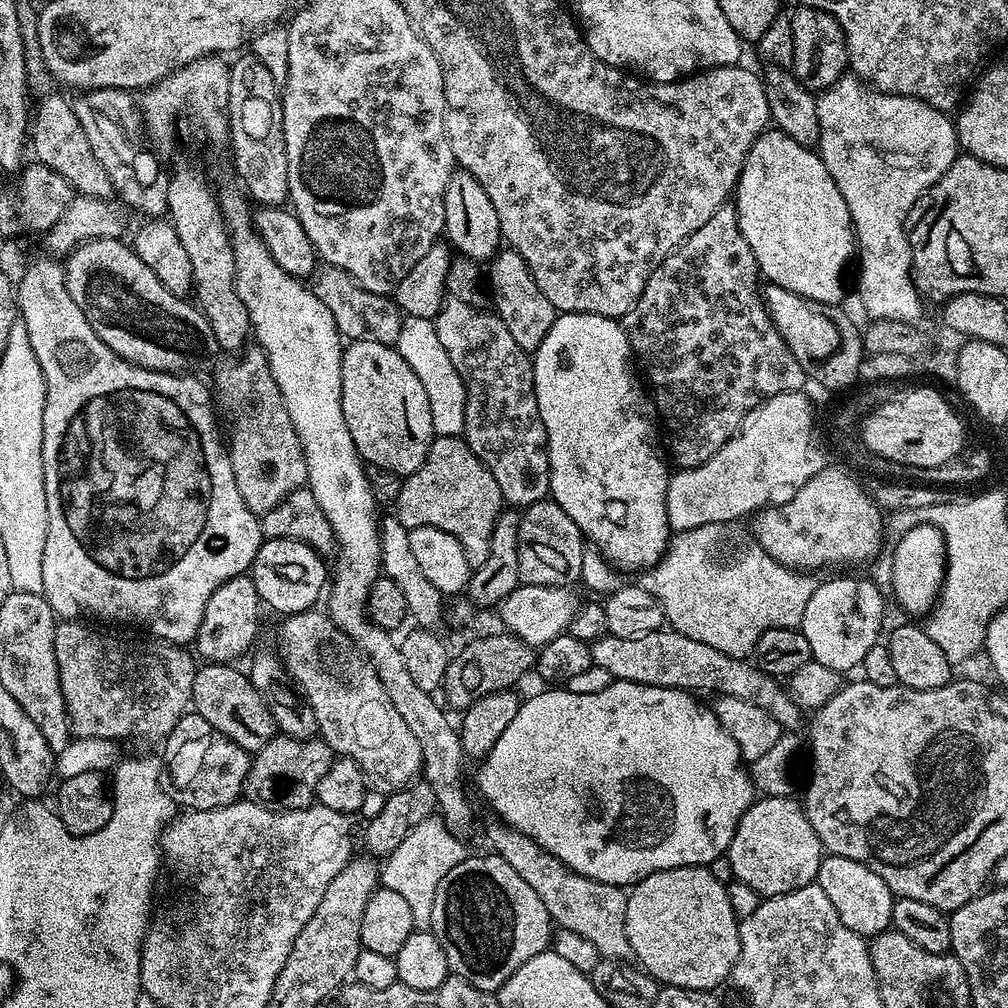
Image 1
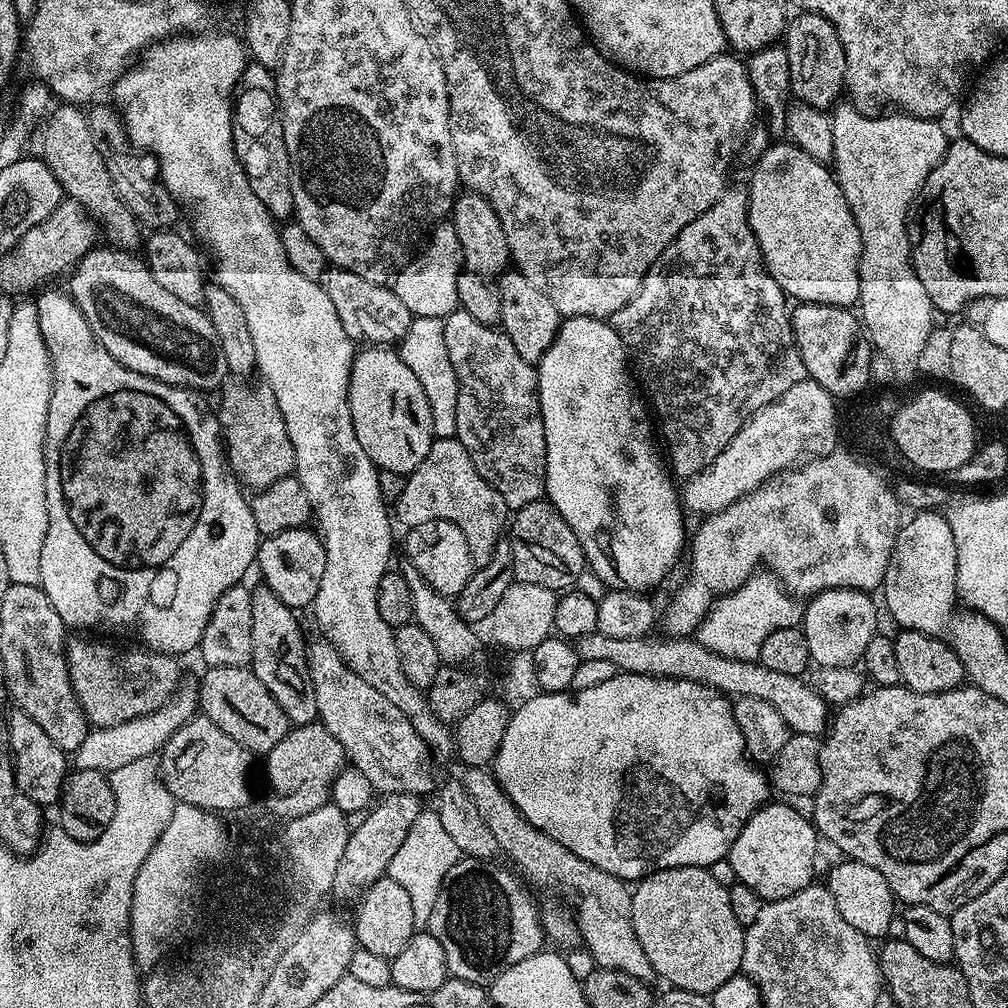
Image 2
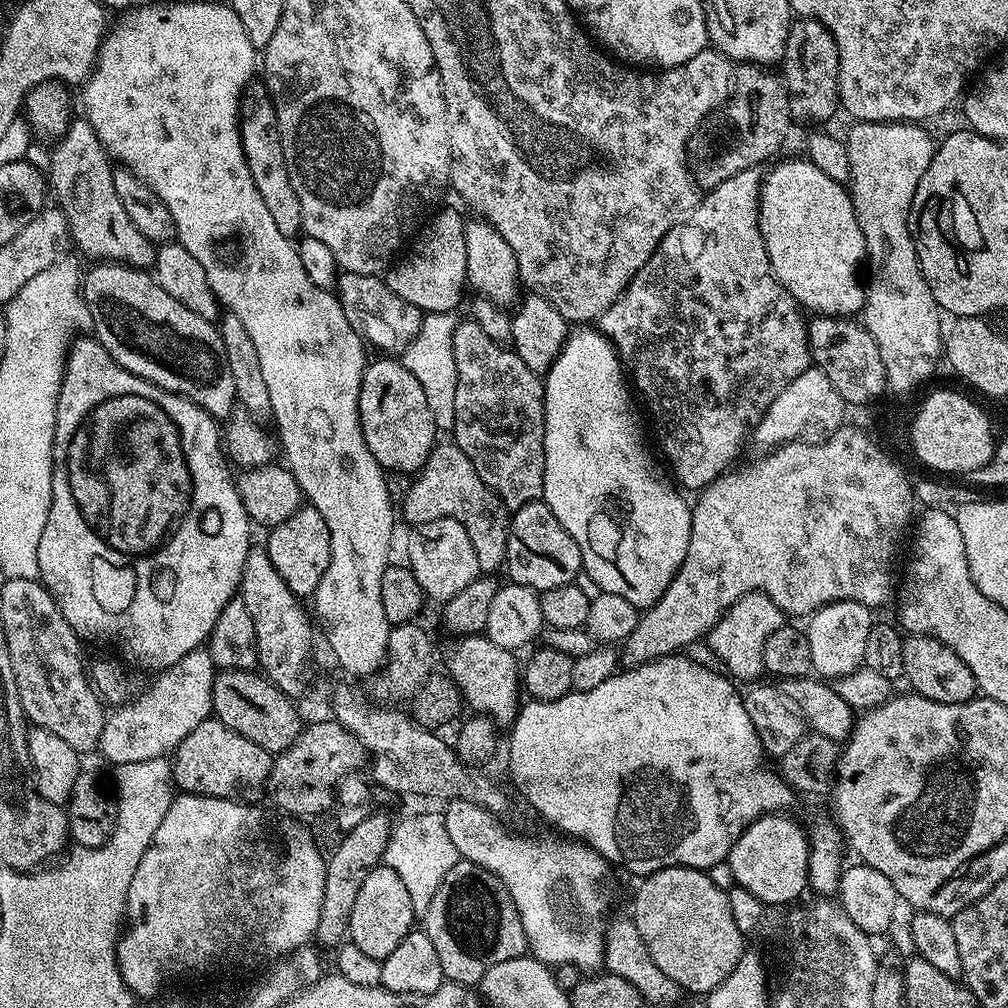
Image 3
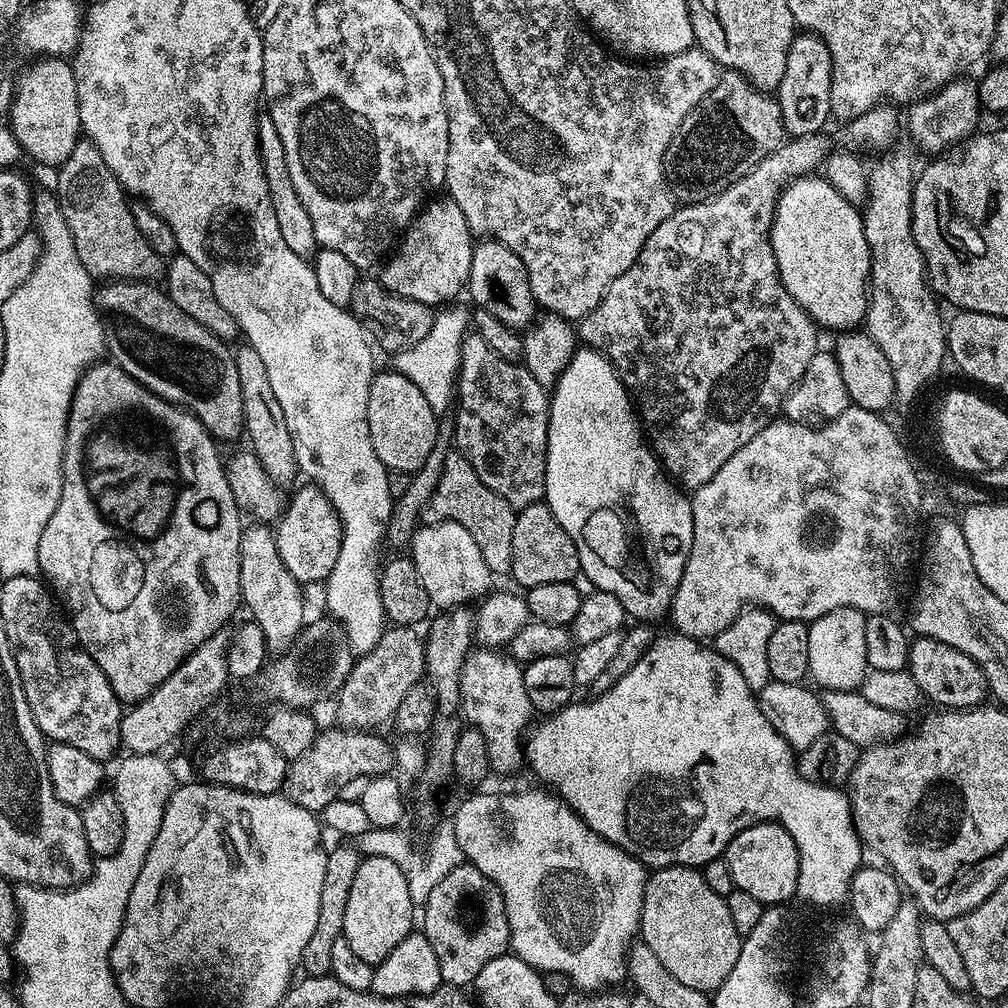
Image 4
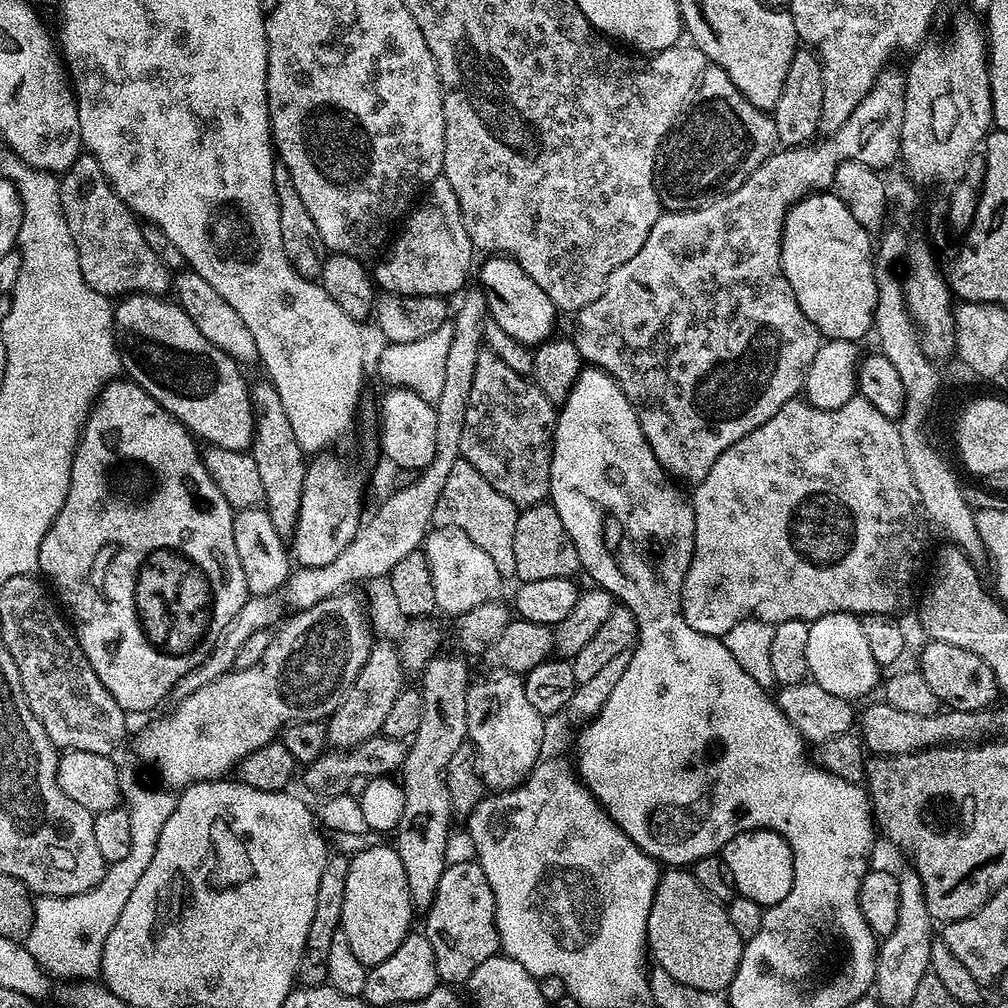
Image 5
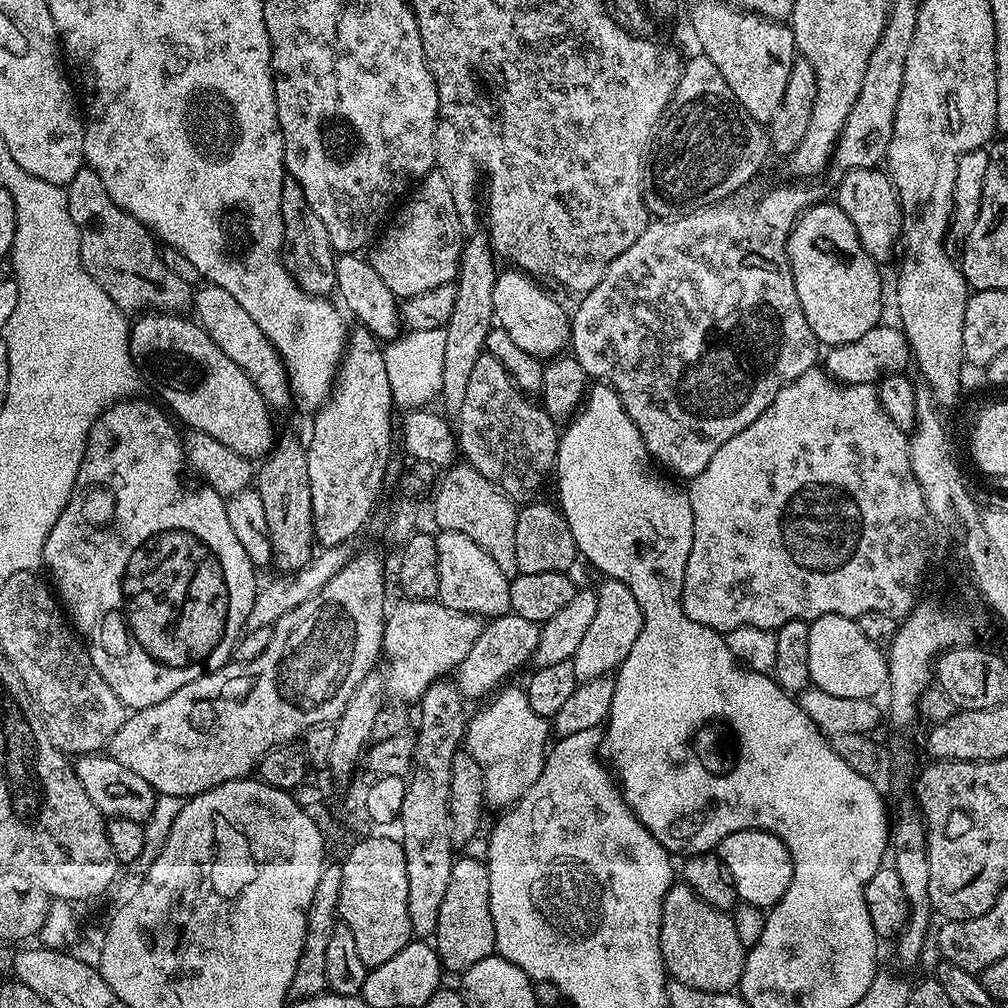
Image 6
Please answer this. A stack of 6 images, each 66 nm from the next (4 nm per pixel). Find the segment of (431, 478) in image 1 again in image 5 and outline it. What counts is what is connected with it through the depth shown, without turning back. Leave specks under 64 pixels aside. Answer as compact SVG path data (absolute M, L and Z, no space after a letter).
M463 458L457 460L454 470L450 470L450 478L446 478L446 486L442 486L442 494L438 494L438 506L434 506L432 522L438 528L457 528L462 534L470 537L470 542L477 546L494 561L495 568L502 578L515 577L514 570L514 526L518 526L520 512L510 502L510 498L502 498L470 462Z

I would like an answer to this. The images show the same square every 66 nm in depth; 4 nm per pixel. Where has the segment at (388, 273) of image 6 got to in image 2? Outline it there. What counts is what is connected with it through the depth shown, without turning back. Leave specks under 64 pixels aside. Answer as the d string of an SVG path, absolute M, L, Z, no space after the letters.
M441 222L432 229L426 243L408 261L406 267L396 273L390 286L398 294L406 310L412 312L413 317L443 318L455 312L459 305L458 278L463 263L462 242L458 242L455 226L451 222Z

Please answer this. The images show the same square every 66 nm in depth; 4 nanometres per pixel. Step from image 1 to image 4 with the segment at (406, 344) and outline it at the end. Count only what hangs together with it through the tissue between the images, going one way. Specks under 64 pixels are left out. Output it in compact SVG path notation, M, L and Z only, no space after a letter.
M452 302L441 307L436 312L434 326L414 346L403 348L395 353L395 371L405 375L410 382L414 382L422 392L423 397L429 402L431 410L440 418L443 412L453 407L454 391L460 375L460 351L464 337L470 332L470 312L464 309L460 302Z

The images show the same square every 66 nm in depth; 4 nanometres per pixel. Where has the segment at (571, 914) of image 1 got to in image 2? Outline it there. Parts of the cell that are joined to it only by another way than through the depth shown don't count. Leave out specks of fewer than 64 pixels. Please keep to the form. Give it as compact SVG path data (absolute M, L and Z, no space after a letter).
M460 766L457 769L454 772L455 779L459 780L460 787L474 802L478 814L482 814L482 822L486 822L490 834L494 834L499 851L505 852L513 860L511 863L525 879L528 877L540 886L549 884L552 888L568 888L569 894L576 899L574 919L578 934L596 966L606 970L622 970L622 974L630 974L630 978L645 982L655 981L657 975L654 966L650 966L650 958L646 958L646 950L642 950L642 942L638 942L634 934L629 885L617 876L606 874L606 870L598 870L598 866L578 858L578 854L566 850L566 846L554 842L554 838L534 827L516 809L488 768Z

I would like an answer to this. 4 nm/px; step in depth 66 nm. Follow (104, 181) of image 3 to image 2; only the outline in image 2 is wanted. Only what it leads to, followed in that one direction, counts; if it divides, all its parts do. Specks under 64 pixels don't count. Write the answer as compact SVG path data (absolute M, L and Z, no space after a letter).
M57 103L56 108L43 121L44 153L42 159L46 166L58 178L61 193L67 199L78 202L84 211L96 221L99 231L109 245L113 248L136 250L141 247L141 225L136 223L134 214L126 210L122 198L118 198L118 190L114 190L114 182L110 178L110 170L106 170L104 153L96 143L94 134L90 130L85 109L83 107Z

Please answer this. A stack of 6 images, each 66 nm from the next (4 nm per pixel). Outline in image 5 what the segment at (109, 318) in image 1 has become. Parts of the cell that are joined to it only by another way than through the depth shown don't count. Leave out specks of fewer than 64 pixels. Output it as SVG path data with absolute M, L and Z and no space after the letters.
M134 292L131 296L121 296L115 301L112 310L112 330L116 333L116 343L120 350L120 363L123 371L126 373L127 379L133 380L142 390L146 390L146 394L150 394L150 398L158 401L165 410L173 412L188 427L189 432L193 436L199 438L201 441L208 440L204 442L207 442L214 448L238 450L239 452L251 449L252 435L256 429L256 415L252 413L252 393L249 381L244 381L244 376L240 373L243 372L241 365L230 359L221 348L210 343L198 331L198 326L194 326L194 322L190 322L190 314L186 314L186 310L182 310L179 304L164 296L150 296L146 292Z

